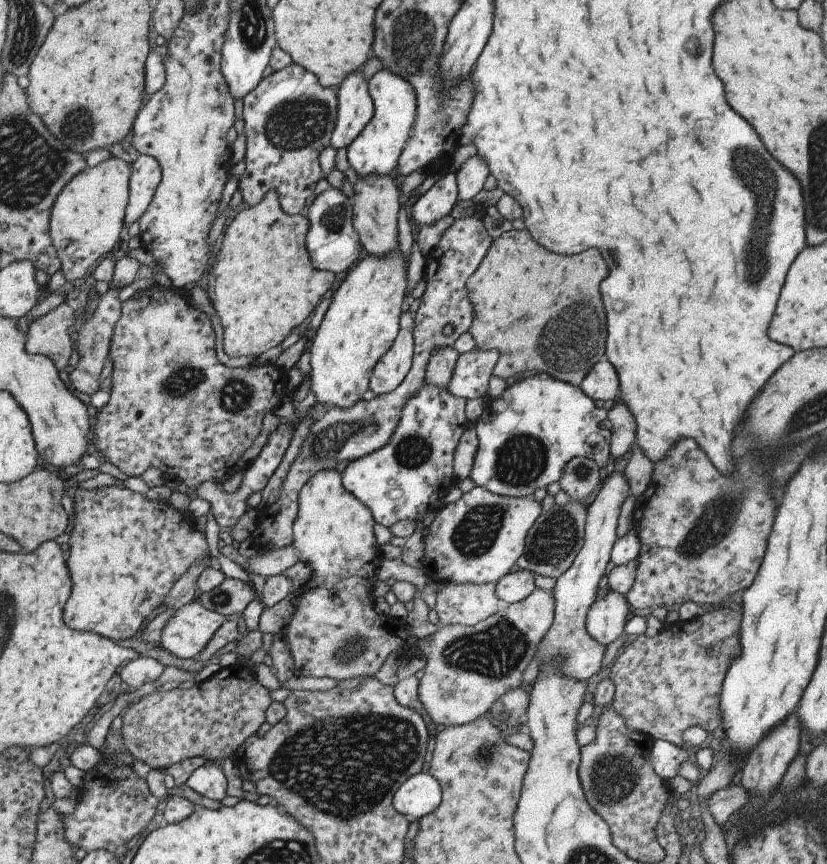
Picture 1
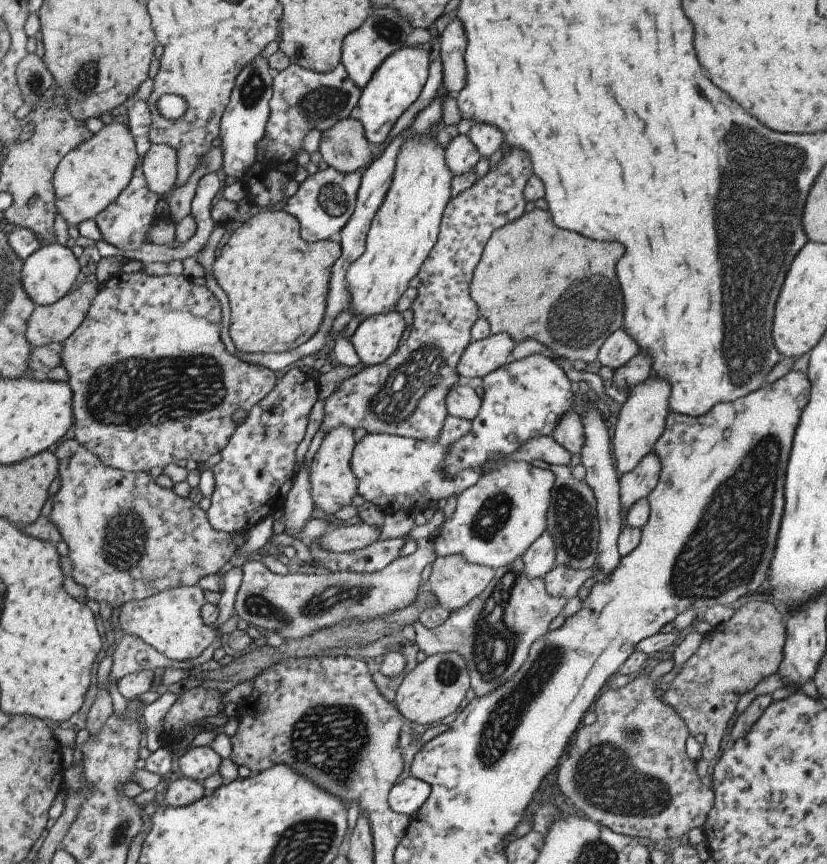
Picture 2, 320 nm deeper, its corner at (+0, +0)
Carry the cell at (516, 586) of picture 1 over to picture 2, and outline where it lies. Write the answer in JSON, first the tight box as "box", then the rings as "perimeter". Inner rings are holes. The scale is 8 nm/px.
{"box":[521,532,555,578],"perimeter":[[[543,532],[537,540],[533,542],[523,552],[521,556],[521,564],[523,564],[523,572],[527,578],[543,578],[547,572],[551,571],[555,566],[555,546],[551,542],[551,536],[547,532]]]}

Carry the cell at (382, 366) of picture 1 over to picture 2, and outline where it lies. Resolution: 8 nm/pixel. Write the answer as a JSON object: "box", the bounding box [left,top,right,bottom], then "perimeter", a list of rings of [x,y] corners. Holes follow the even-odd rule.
{"box":[349,311,405,367],"perimeter":[[[391,311],[369,316],[351,327],[349,343],[365,367],[383,364],[399,348],[405,324],[402,314]]]}

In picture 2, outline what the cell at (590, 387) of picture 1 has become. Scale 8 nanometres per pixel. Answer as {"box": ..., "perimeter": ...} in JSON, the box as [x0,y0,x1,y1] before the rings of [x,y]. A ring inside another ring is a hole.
{"box":[596,330,637,370],"perimeter":[[[615,330],[611,336],[607,336],[607,340],[603,342],[603,346],[599,348],[596,355],[597,361],[601,366],[610,367],[612,370],[621,368],[627,360],[637,352],[637,344],[633,342],[633,338],[623,332],[623,330]]]}

